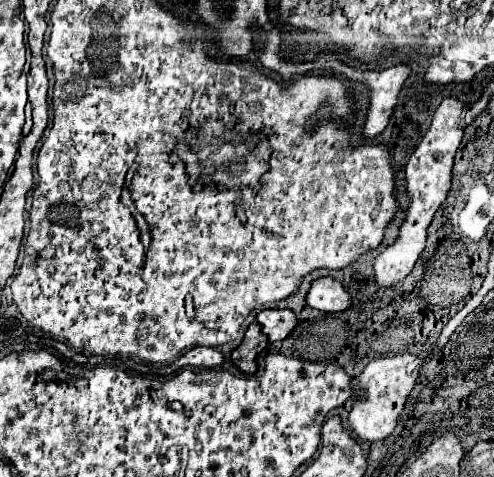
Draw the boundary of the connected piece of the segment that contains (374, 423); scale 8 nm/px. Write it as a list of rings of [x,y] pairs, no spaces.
[[[397,354],[397,356],[385,356],[381,360],[373,360],[365,366],[365,370],[357,380],[357,396],[349,412],[349,426],[353,436],[357,436],[359,440],[375,442],[387,438],[393,432],[397,416],[419,376],[419,368],[423,366],[423,362],[427,360],[421,356]]]

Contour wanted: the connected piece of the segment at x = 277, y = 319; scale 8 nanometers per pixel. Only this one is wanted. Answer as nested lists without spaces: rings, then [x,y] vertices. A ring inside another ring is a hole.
[[[271,308],[271,310],[261,310],[257,314],[257,322],[261,324],[269,342],[277,342],[277,340],[283,340],[283,338],[289,336],[289,332],[297,324],[297,318],[291,310]]]

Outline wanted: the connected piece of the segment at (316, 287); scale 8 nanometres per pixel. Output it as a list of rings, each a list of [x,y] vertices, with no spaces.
[[[323,276],[323,278],[317,278],[311,282],[305,302],[307,302],[307,306],[323,310],[323,312],[341,312],[351,306],[349,294],[341,286],[341,282],[329,278],[329,276]]]

